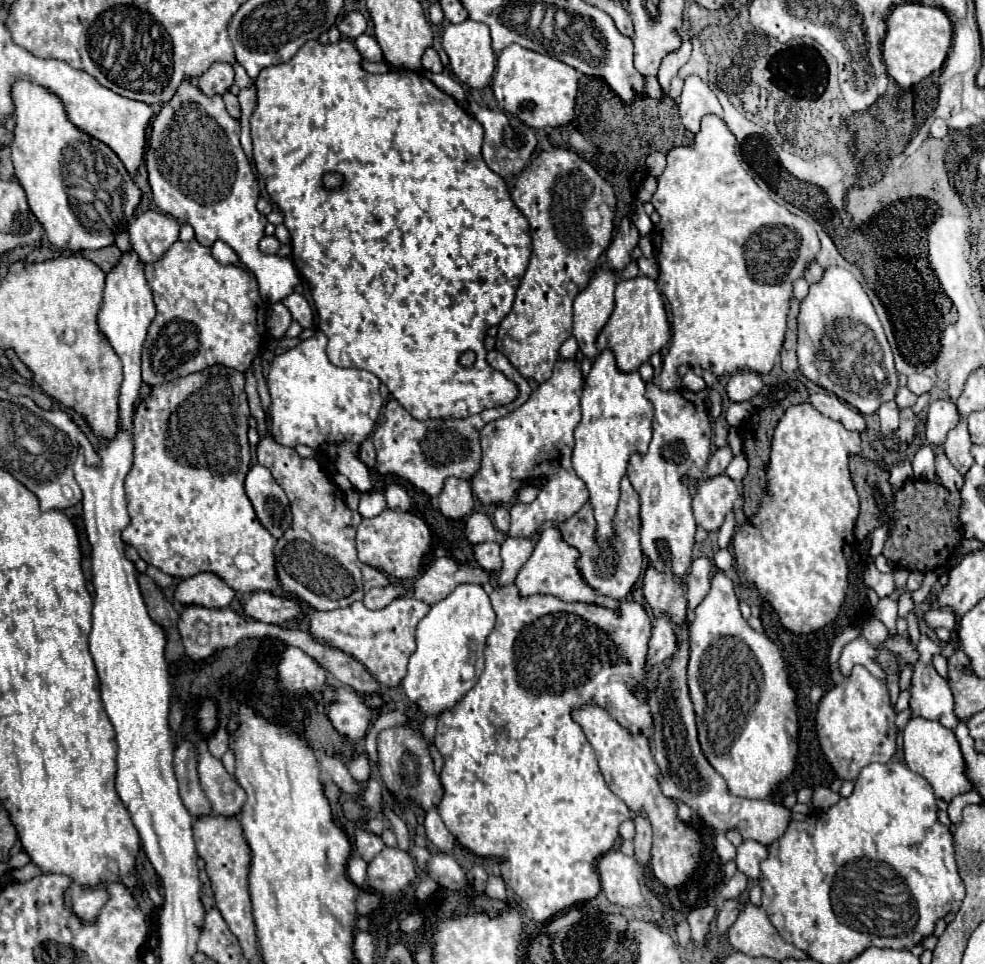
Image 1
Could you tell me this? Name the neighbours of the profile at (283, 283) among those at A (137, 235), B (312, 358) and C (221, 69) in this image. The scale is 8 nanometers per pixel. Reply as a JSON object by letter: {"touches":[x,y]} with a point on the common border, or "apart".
{"A":{"touches":[168,213]},"B":"apart","C":{"touches":[205,93]}}

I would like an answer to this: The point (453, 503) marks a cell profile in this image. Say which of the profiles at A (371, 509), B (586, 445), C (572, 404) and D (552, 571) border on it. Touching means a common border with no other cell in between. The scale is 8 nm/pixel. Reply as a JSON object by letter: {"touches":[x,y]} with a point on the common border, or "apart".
{"A":"apart","B":"apart","C":{"touches":[471,488]},"D":"apart"}

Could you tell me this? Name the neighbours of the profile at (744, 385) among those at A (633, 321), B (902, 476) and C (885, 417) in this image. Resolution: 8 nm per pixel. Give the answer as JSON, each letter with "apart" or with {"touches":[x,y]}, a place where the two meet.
{"A":"apart","B":"apart","C":"apart"}

